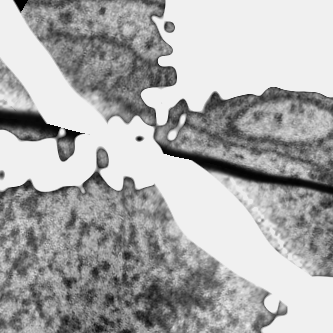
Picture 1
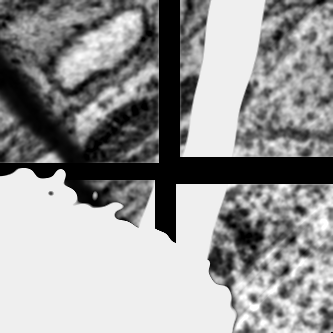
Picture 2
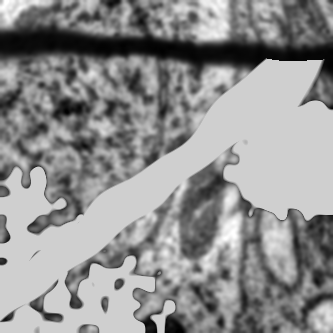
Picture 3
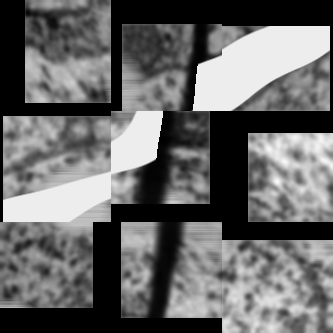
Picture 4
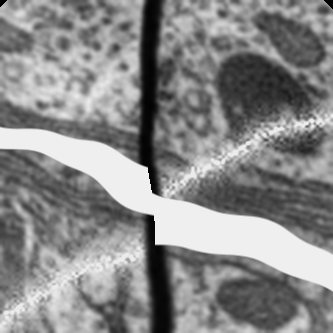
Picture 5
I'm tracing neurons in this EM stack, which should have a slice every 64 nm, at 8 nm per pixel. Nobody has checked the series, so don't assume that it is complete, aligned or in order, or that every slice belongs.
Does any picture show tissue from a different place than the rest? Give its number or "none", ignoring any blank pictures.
5

